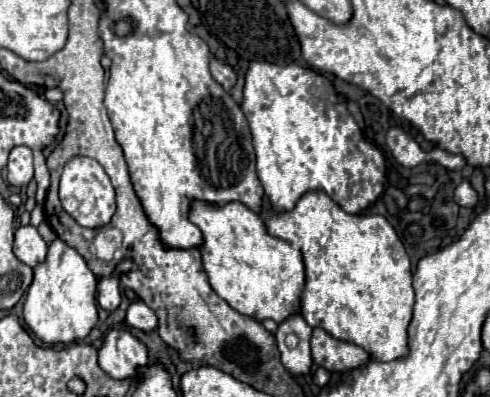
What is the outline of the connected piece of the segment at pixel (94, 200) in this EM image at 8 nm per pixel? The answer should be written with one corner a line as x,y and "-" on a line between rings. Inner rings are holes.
74,156
66,162
59,182
59,198
64,210
84,228
106,226
116,212
112,182
104,168
88,156

